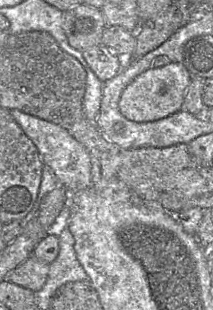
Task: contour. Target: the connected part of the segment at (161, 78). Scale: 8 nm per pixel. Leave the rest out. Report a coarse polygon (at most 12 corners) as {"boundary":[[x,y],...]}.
{"boundary":[[183,63],[150,68],[122,92],[134,122],[180,111],[191,75]]}

